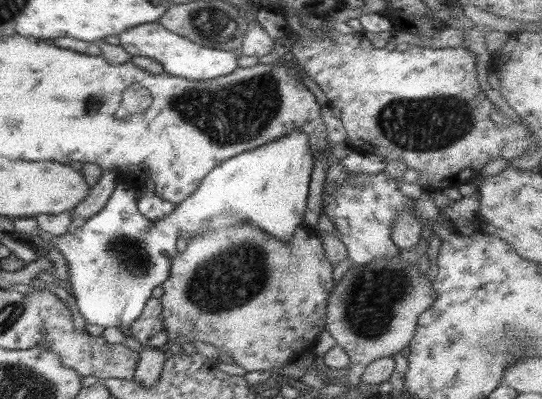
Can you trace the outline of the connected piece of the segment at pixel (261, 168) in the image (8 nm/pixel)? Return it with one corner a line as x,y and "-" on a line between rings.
293,130
283,138
257,147
255,150
245,151
213,168
201,180
197,191
183,202
179,202
163,219
148,220
136,207
135,190
121,182
102,211
86,220
83,226
72,227
67,233
49,240
38,235
17,232
20,238
16,240
31,247
35,245
36,248
43,242
51,242
61,252
69,270
67,284
73,290
79,313
86,323
105,328
130,326
142,314
142,309
151,297
151,291
158,285
161,286
169,277
171,263
178,253
175,243
181,235
189,239
194,235
203,235
208,229
252,223
279,241
291,241
295,230
303,225
303,214
308,209
307,199
313,168
314,156
309,148
309,136
299,130

